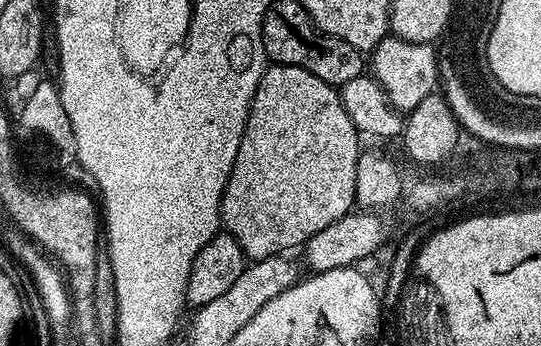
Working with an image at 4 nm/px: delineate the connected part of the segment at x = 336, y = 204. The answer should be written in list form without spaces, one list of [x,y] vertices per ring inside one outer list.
[[[273,64],[266,69],[265,74],[259,80],[259,88],[255,92],[253,102],[249,105],[249,115],[239,144],[239,152],[235,156],[235,164],[231,168],[225,191],[221,196],[222,227],[237,241],[239,248],[243,248],[246,259],[256,260],[275,257],[284,255],[286,252],[293,252],[289,250],[295,249],[296,246],[297,249],[304,247],[309,238],[322,231],[327,225],[335,224],[341,217],[354,209],[356,164],[363,151],[361,141],[363,141],[362,135],[358,133],[355,124],[352,123],[351,116],[347,114],[347,110],[343,106],[338,87],[327,85],[323,80],[319,80],[319,76],[315,76],[303,68]]]

